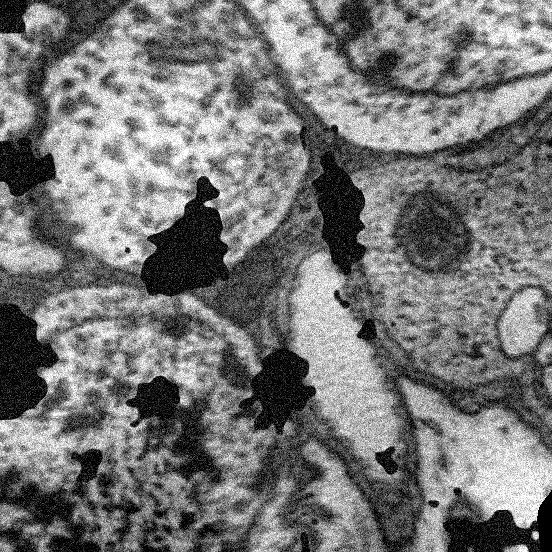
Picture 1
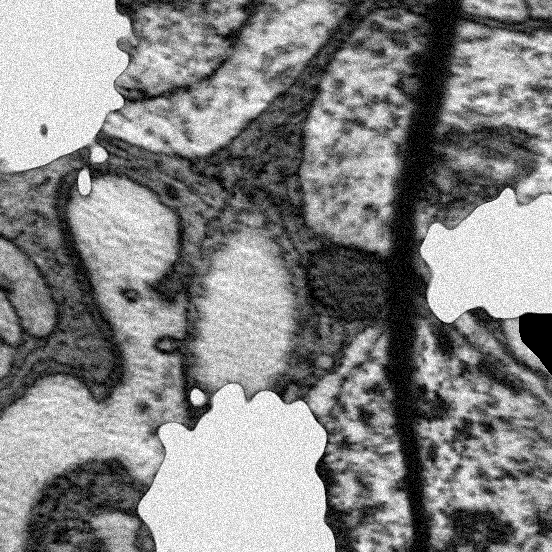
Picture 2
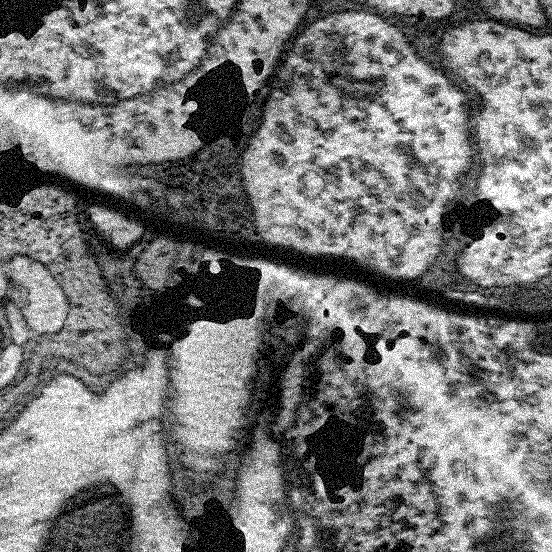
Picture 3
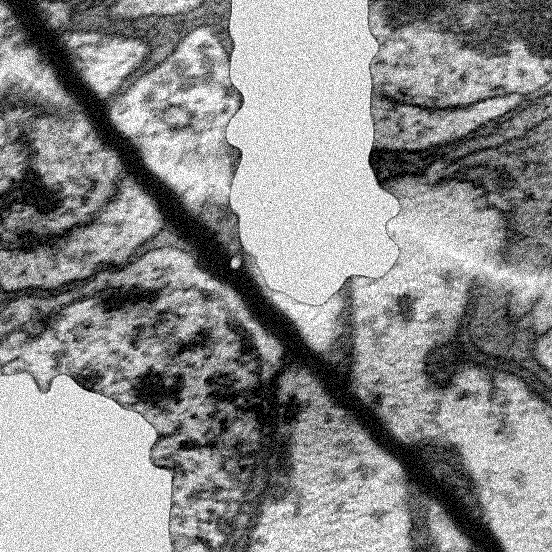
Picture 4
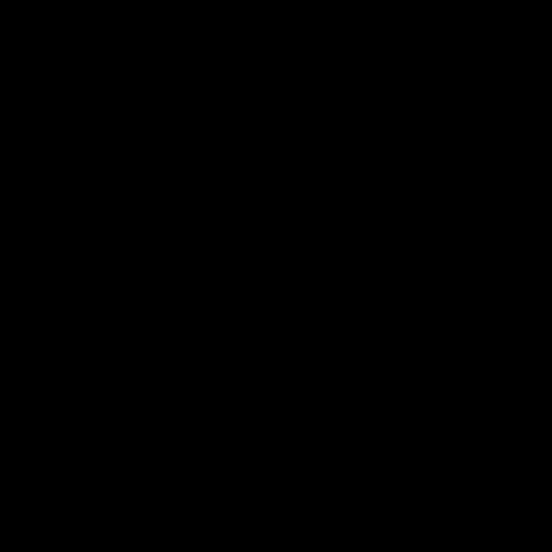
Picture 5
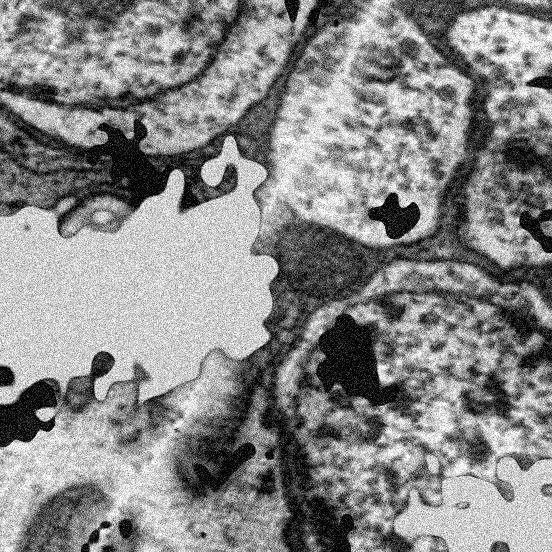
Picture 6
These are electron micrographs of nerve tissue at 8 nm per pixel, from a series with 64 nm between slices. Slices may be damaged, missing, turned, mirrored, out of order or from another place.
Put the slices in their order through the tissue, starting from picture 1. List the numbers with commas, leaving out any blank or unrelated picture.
1, 3, 6, 2, 4

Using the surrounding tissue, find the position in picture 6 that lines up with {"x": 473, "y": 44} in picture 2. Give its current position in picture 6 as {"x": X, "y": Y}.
{"x": 503, "y": 28}

